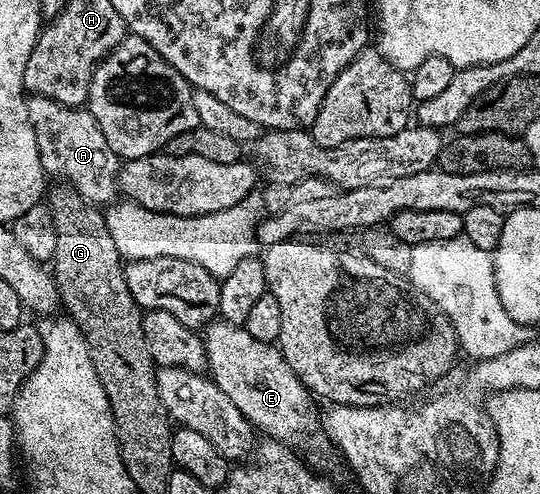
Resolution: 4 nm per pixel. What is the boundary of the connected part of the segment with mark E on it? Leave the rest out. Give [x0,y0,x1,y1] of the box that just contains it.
[202,319,334,470]

